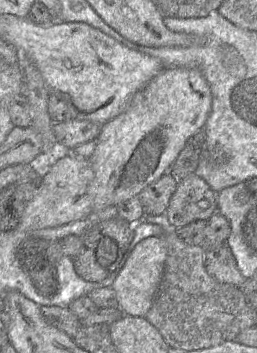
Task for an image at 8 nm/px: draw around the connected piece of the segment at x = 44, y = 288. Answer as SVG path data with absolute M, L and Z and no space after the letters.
M68 235L58 241L49 242L39 238L28 238L17 248L17 260L29 274L35 288L45 296L57 293L55 264L61 256L72 259L82 248L80 236Z

